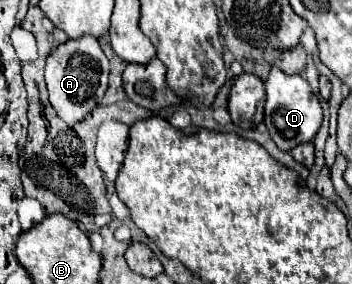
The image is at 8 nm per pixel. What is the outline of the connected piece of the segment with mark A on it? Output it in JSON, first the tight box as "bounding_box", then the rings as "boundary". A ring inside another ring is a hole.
{"bounding_box":[45,35,109,125],"boundary":[[[83,35],[77,41],[69,39],[67,43],[59,45],[51,51],[45,63],[45,81],[49,91],[49,101],[57,115],[67,123],[73,125],[81,121],[105,95],[107,91],[107,77],[109,77],[109,61],[99,47],[99,41],[91,35]]]}

